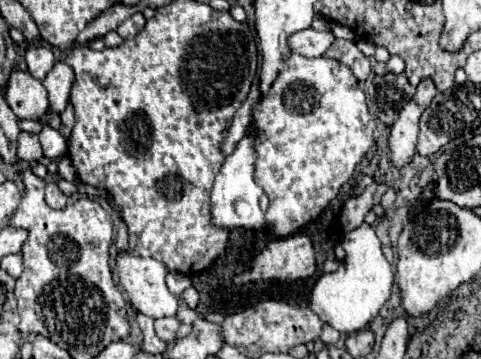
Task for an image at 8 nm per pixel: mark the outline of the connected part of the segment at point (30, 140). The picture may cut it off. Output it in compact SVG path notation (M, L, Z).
M22 131L20 137L18 137L18 159L24 159L24 161L40 161L42 159L42 149L40 149L40 141L38 141L38 135L34 133L26 133Z

